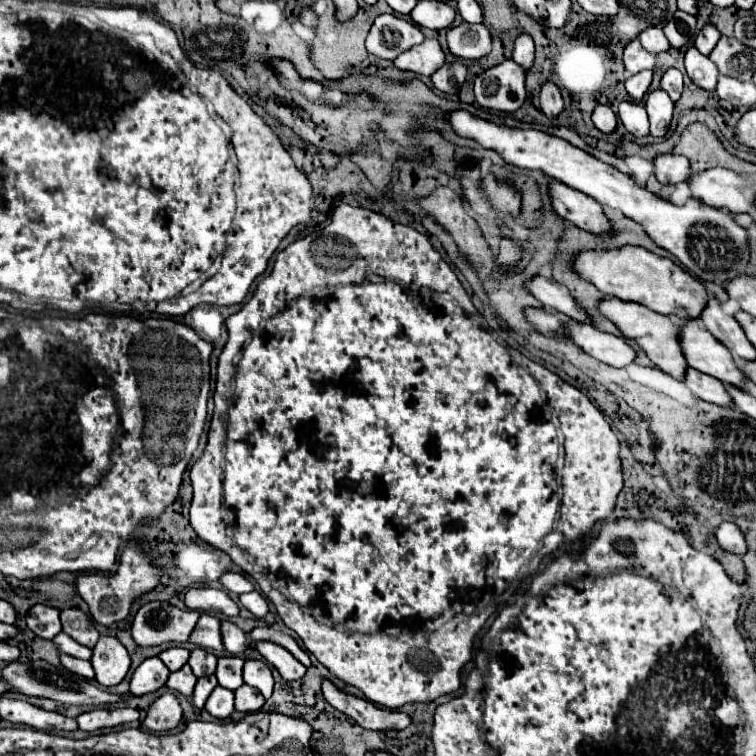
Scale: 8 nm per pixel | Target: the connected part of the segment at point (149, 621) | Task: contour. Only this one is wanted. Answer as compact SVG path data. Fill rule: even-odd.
M148 602L132 620L132 638L138 646L164 642L186 642L200 618L200 612L180 610L170 602Z

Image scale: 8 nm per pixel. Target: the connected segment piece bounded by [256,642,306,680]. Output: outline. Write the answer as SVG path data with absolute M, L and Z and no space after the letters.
M256 642L258 652L280 672L284 680L300 680L306 674L306 666L298 662L286 648L274 642Z

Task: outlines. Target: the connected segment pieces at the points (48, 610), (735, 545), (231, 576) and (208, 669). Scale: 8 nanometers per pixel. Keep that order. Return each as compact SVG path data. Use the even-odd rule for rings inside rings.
M36 604L28 610L26 624L36 636L50 640L62 630L58 616L60 616L58 608L52 608L52 606L46 606L46 604Z
M722 522L716 530L714 536L720 544L720 548L724 548L726 552L732 554L744 554L746 550L746 542L744 542L744 534L740 534L740 528L732 522Z
M226 572L222 578L220 578L220 584L232 592L232 594L244 594L244 592L252 592L254 590L254 584L242 576L242 574L236 574L236 572Z
M196 648L190 652L190 668L192 672L202 678L202 676L208 676L208 674L214 674L216 670L216 662L218 662L218 656L214 652L208 652L208 650L202 650L202 648Z

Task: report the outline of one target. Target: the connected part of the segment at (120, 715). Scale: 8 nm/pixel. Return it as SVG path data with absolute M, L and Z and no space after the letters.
M94 708L90 712L82 712L76 716L76 722L80 726L80 730L86 732L94 732L100 728L112 728L118 724L126 724L126 722L134 722L138 720L140 714L136 708Z

